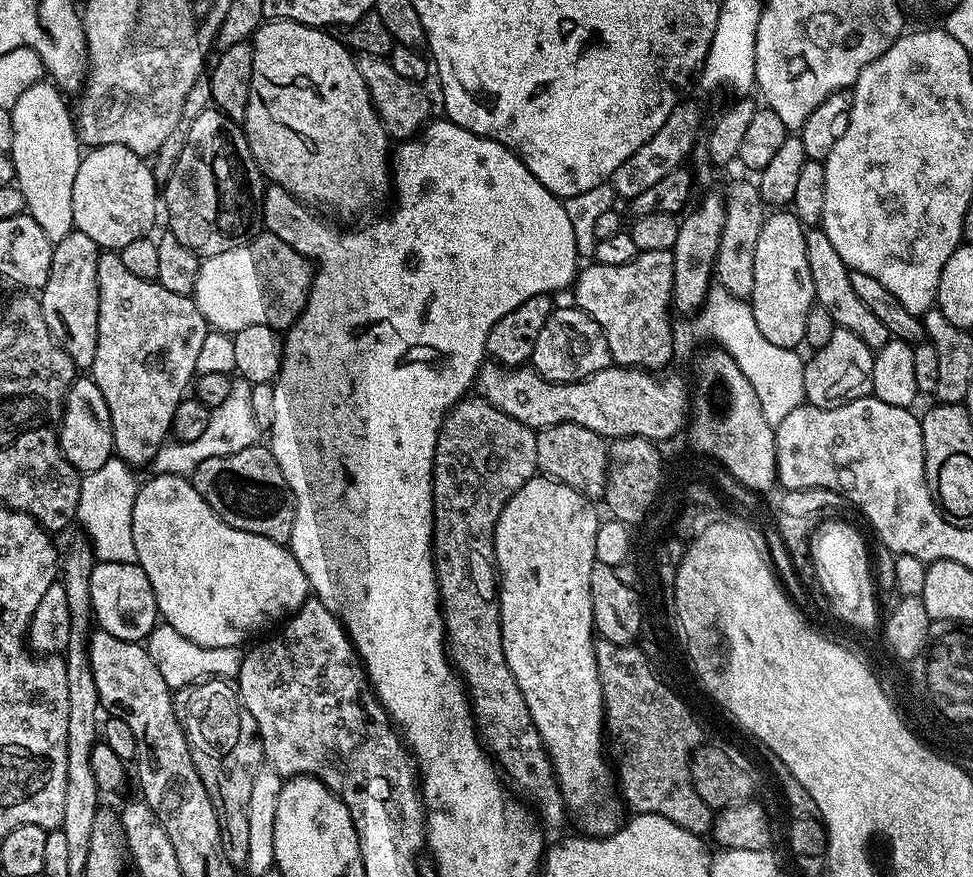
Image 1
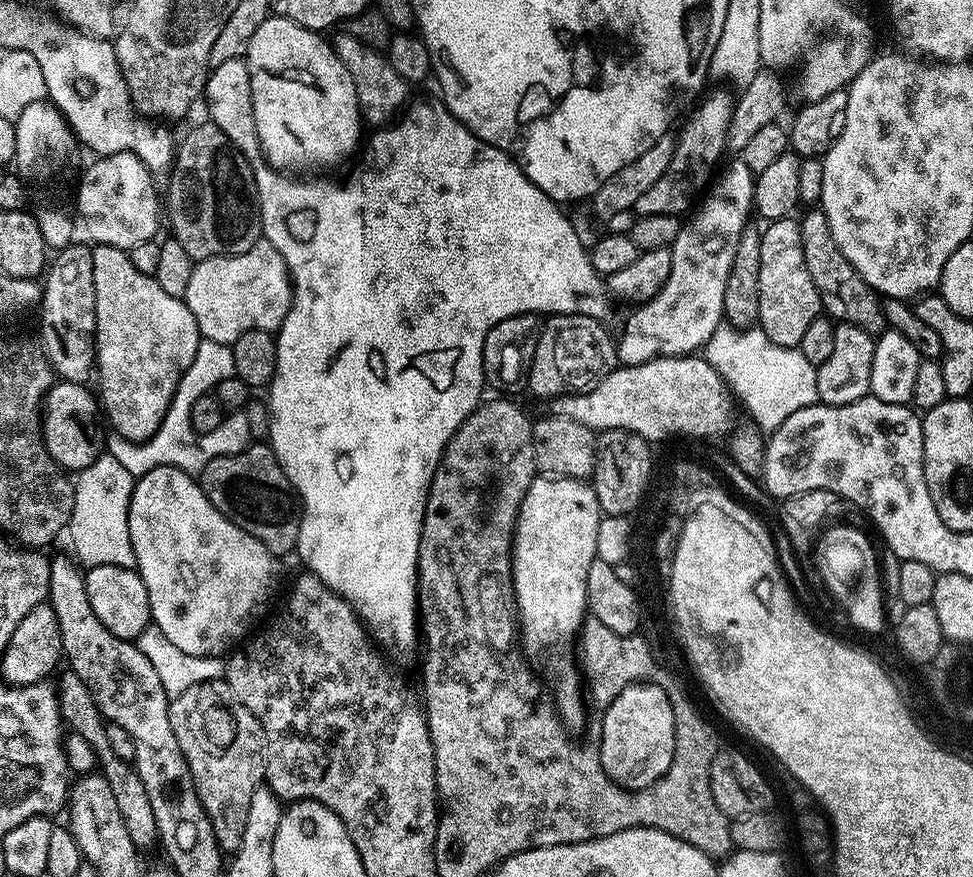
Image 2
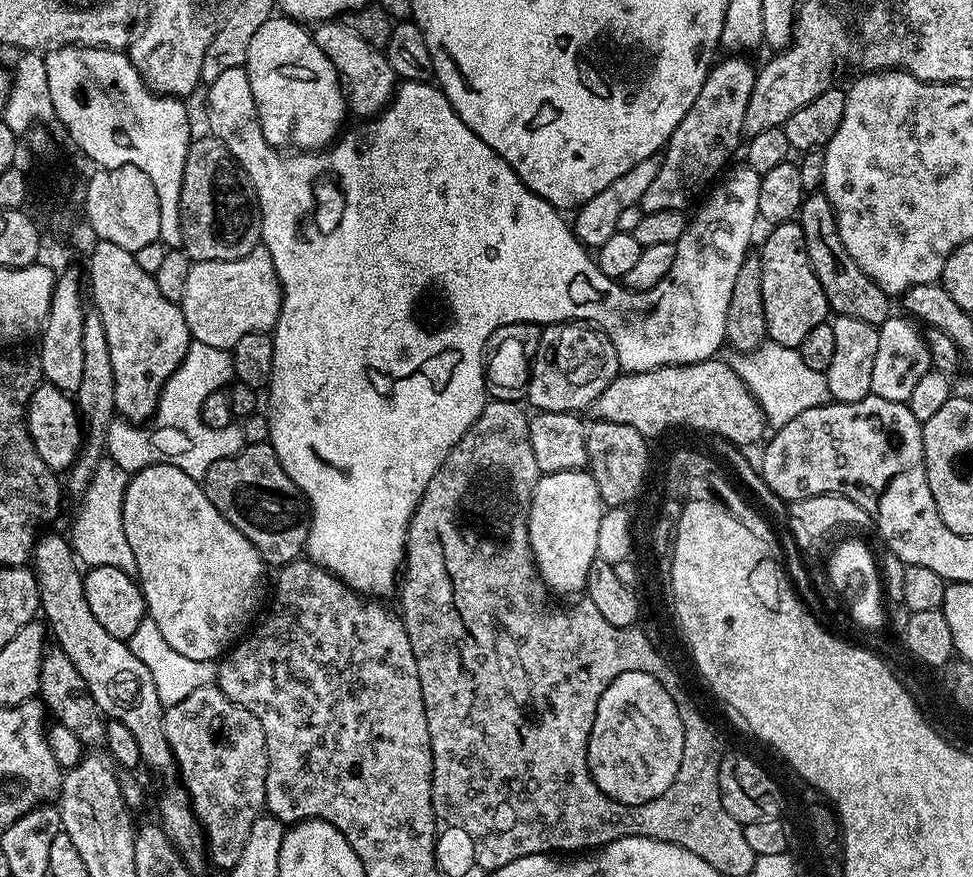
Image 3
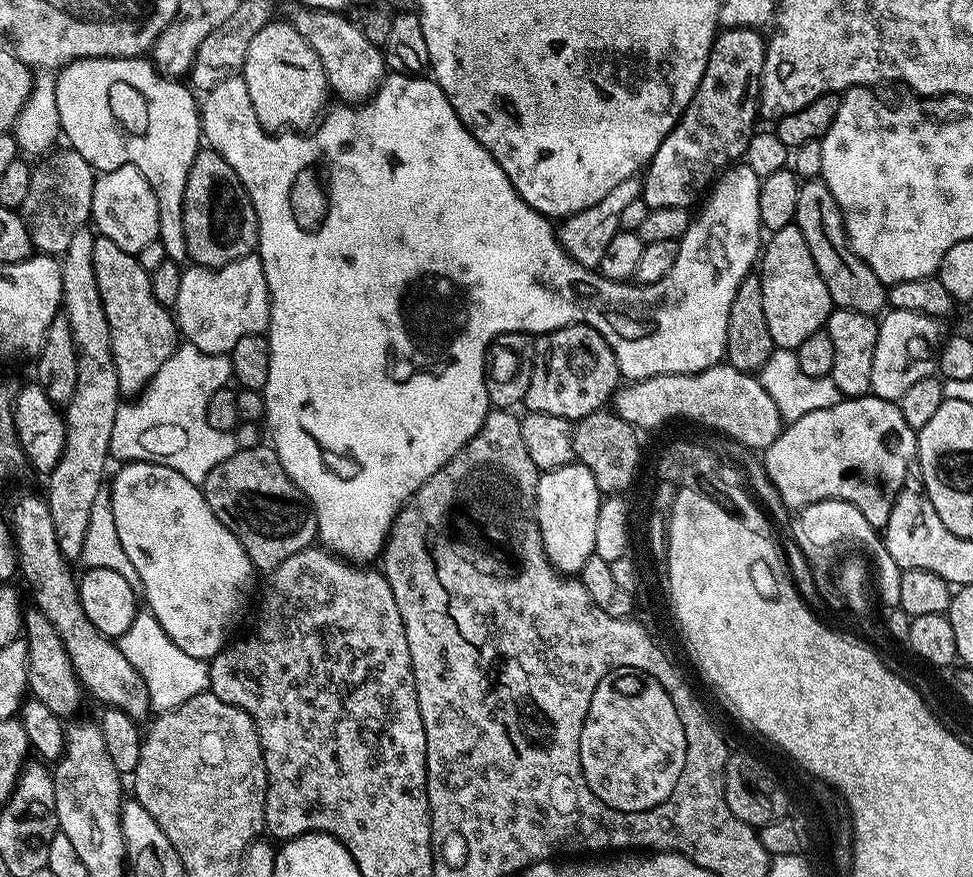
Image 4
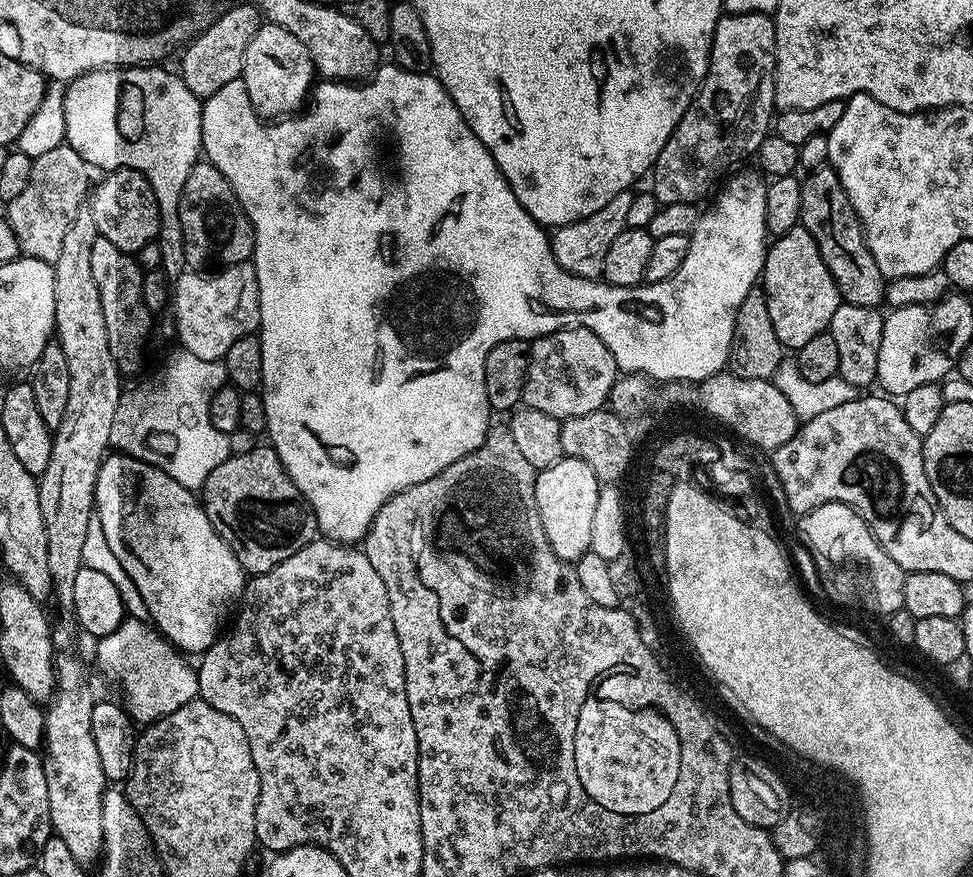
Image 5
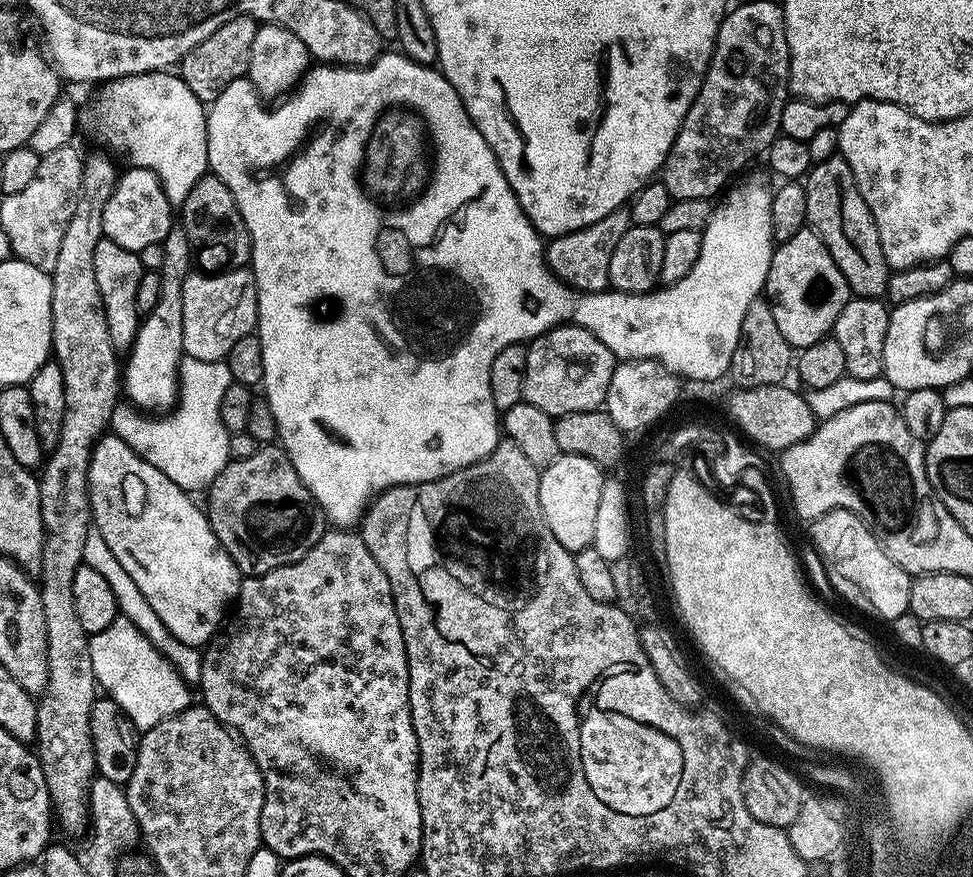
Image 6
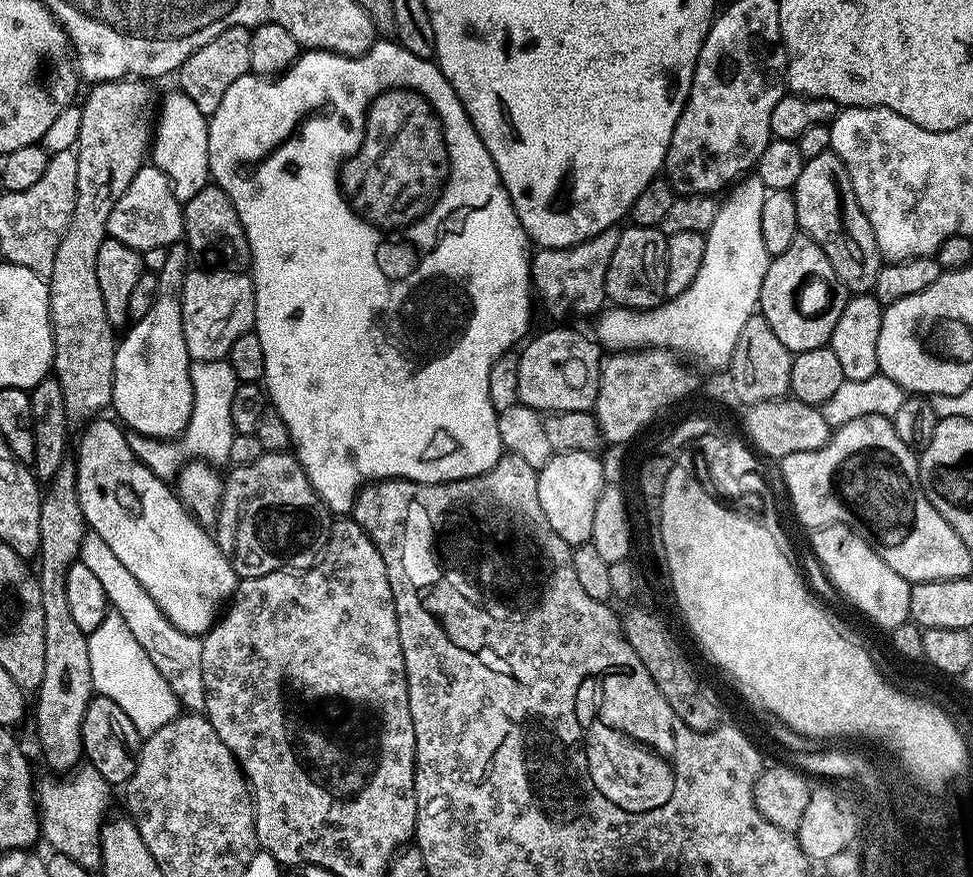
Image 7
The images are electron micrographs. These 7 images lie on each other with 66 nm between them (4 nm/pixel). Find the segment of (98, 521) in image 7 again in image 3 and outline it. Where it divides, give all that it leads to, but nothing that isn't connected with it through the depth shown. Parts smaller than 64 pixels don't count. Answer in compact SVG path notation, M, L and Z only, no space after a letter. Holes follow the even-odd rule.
M151 464L140 472L131 473L122 506L122 526L126 530L126 542L130 542L130 550L134 550L135 575L138 577L140 591L144 594L146 616L158 626L167 646L178 651L183 657L219 661L229 651L230 645L239 641L249 631L248 619L255 614L256 607L260 604L260 583L264 580L266 565L258 554L258 550L250 542L250 538L246 538L246 534L242 534L234 526L230 526L230 522L226 522L226 518L222 518L222 514L218 514L218 510L210 502L210 498L206 498L201 481L190 478L190 474L178 470L178 466L169 464Z

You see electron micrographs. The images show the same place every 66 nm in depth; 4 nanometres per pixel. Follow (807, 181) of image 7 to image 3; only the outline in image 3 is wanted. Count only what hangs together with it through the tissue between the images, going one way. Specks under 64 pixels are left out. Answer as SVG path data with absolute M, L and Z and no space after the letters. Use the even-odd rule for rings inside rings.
M817 190L805 195L800 204L798 223L802 226L802 234L806 238L810 266L826 294L829 309L836 316L858 318L861 322L870 322L877 326L886 323L894 312L894 308L888 305L889 293L878 287L864 273L862 266L858 266L858 262L854 262L854 258L846 254L846 246L842 246L842 238L838 234L832 203L823 191Z

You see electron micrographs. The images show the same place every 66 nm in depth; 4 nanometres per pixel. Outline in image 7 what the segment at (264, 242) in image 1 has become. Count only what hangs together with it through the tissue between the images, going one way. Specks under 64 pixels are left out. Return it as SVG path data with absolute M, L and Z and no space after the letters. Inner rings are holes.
M240 270L189 271L182 286L182 330L186 334L186 350L192 360L223 360L230 346L242 334L253 331L256 322L256 291L251 275Z

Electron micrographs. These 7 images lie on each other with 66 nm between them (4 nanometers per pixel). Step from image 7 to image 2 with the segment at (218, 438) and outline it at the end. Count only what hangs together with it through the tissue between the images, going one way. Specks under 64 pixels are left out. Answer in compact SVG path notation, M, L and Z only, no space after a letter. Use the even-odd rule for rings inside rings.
M201 338L194 350L194 362L190 362L180 376L178 390L166 410L166 418L162 418L162 426L154 429L149 435L152 437L142 441L141 444L136 440L127 440L124 437L127 435L112 434L108 444L106 440L107 455L118 461L125 470L130 470L132 476L139 478L158 466L174 466L189 474L199 474L206 466L206 462L210 462L215 456L240 452L246 446L245 441L212 440L216 438L196 432L190 418L190 410L194 410L194 402L198 402L198 398L209 395L218 382L235 375L232 345Z

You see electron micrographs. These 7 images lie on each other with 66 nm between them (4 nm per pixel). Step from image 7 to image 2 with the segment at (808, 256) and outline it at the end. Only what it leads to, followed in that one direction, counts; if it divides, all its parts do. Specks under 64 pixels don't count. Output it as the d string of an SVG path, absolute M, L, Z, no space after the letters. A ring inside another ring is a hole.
M792 218L787 220L773 220L763 231L761 231L760 241L762 242L762 262L758 266L758 314L760 315L758 327L764 331L766 338L770 338L770 342L774 342L778 346L786 346L787 348L799 348L802 342L802 334L809 329L810 322L814 322L815 319L822 316L818 290L814 286L814 278L810 278L810 270L806 270L806 258L802 254L802 234L800 233L800 225Z

